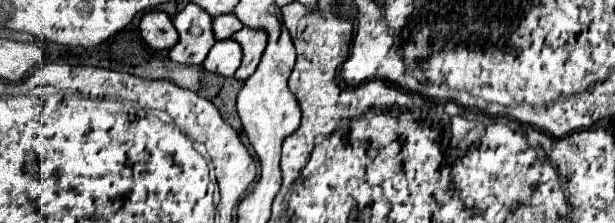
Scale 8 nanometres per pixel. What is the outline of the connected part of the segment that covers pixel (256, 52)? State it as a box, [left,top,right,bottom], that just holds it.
[233,27,267,79]

